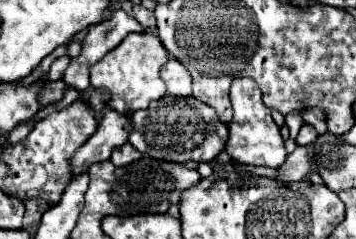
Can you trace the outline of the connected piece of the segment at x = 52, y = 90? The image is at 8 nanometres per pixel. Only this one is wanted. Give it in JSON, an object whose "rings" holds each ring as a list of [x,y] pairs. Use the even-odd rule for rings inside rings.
{"rings":[[[61,79],[43,83],[43,93],[39,93],[39,109],[45,109],[49,103],[55,103],[55,101],[63,99],[65,89],[67,89],[67,85]]]}

